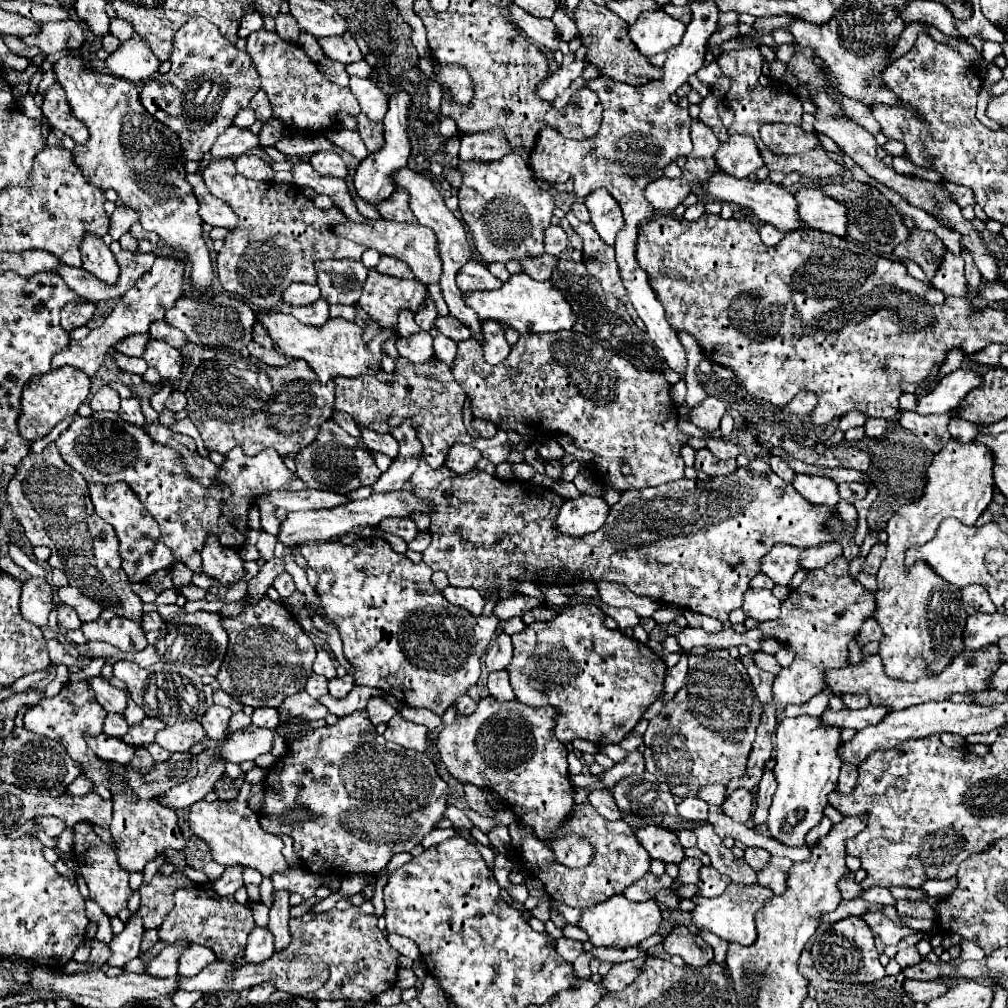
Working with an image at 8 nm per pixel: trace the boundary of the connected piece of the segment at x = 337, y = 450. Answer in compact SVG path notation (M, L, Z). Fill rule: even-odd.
M333 419L325 421L319 429L317 439L311 445L307 445L303 451L299 451L299 455L295 455L295 463L297 463L295 475L301 481L305 481L307 487L323 491L345 493L363 485L373 485L381 475L379 467L375 465L373 453L367 451L367 447L363 447L363 441L345 433Z

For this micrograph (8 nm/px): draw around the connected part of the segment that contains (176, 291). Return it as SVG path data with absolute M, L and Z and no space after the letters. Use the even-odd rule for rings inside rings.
M173 255L165 257L157 257L153 267L135 283L135 287L131 291L127 291L115 305L113 313L105 319L105 323L97 329L93 329L85 339L81 341L73 341L69 343L67 349L63 349L59 355L53 357L53 369L63 367L63 365L71 365L75 369L85 371L89 377L97 373L97 369L103 365L105 355L113 349L113 345L129 335L135 333L147 333L149 325L153 321L163 319L167 307L173 307L175 301L181 297L183 293L183 263L179 263Z

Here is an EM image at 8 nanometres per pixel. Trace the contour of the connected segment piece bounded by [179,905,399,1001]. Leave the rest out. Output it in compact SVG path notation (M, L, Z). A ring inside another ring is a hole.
M349 907L345 911L331 909L327 913L317 915L303 915L289 921L291 929L291 943L283 951L275 951L271 959L265 959L263 963L223 963L215 961L209 963L199 975L187 979L179 975L179 989L181 991L205 991L205 993L241 993L245 987L253 987L263 981L275 983L277 989L285 993L297 993L297 995L315 995L319 999L363 999L363 1001L375 1001L379 993L387 991L397 981L397 959L399 953L389 945L387 937L377 927L377 917L363 913L359 907Z

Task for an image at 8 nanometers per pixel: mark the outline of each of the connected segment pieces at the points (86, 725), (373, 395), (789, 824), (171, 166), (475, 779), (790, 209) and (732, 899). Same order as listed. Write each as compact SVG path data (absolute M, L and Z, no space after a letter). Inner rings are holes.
M85 679L81 681L75 681L75 683L69 683L61 689L59 695L51 697L51 699L43 699L39 701L33 709L29 709L25 713L25 727L39 733L39 735L45 735L49 739L55 739L59 741L67 753L79 761L83 765L83 773L95 783L95 785L101 785L109 779L109 769L107 769L107 761L101 761L89 747L87 743L83 741L83 733L89 733L89 735L99 735L101 729L103 729L103 719L105 719L105 711L103 707L99 707L93 691L89 689L89 685L85 683Z
M435 356L430 358L430 369L425 367L425 363L413 365L405 357L397 357L393 373L387 373L383 369L371 369L371 373L359 375L357 379L345 379L345 377L335 379L335 409L347 411L359 425L367 425L377 433L391 433L391 429L399 427L399 423L403 423L403 419L411 419L411 423L419 435L419 441L423 443L425 461L433 469L437 469L445 463L447 451L455 443L467 443L481 452L491 447L508 445L512 449L524 453L526 462L537 472L545 473L544 465L538 460L536 445L527 436L521 436L515 431L499 430L492 439L481 437L473 439L467 433L467 427L463 423L465 399L467 399L467 395L455 383L450 367Z
M801 715L793 719L783 719L775 733L775 779L779 783L773 803L769 809L767 827L771 837L787 845L803 845L805 835L823 819L823 809L827 805L827 795L837 789L839 769L843 761L839 759L841 729L827 727L821 717Z
M71 55L61 57L53 71L67 93L73 115L89 129L87 143L73 149L85 179L95 187L115 189L127 207L141 211L143 229L157 233L191 263L191 289L207 291L213 281L213 265L203 239L203 219L197 213L199 203L193 197L193 187L185 181L185 159L177 135L143 109L133 83L91 71L79 57Z
M491 695L481 697L477 711L471 715L457 715L451 725L445 725L437 737L437 749L447 771L463 785L471 783L479 789L495 793L495 797L513 811L515 819L533 829L533 835L543 841L555 853L555 859L565 867L587 867L595 857L595 849L581 835L569 833L565 837L555 837L555 833L567 823L567 815L575 809L575 787L567 771L567 749L559 739L555 739L555 719L559 717L559 707L527 707L513 701L495 701Z
M715 171L713 175L709 175L705 181L701 181L701 187L707 195L719 199L721 203L735 203L739 207L751 209L753 215L763 221L763 223L771 223L777 229L789 233L793 229L803 229L805 225L799 221L797 217L797 201L793 197L791 191L771 183L771 181L749 181L749 179L735 179L733 175L727 175L723 171Z
M729 883L727 891L723 891L723 895L719 897L711 897L711 899L703 899L703 897L693 897L691 901L695 903L693 911L691 911L691 921L695 925L695 929L699 933L715 933L721 939L729 941L729 943L739 943L739 945L751 945L757 937L755 931L755 921L753 915L763 907L763 903L767 899L773 897L773 891L769 887L761 887L761 885L743 885L743 883Z

